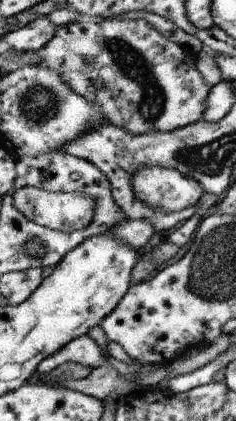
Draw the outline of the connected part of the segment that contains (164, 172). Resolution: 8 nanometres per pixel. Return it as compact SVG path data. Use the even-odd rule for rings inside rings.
M150 166L135 173L134 192L156 212L178 212L195 206L205 193L203 185L176 168Z

